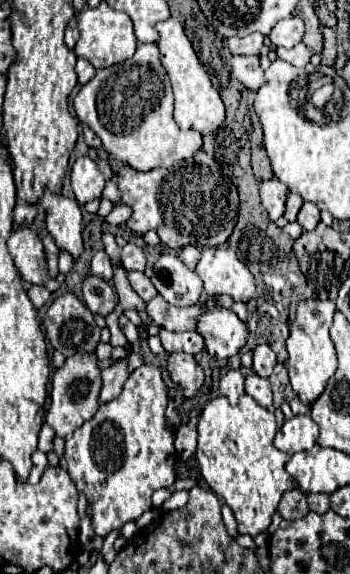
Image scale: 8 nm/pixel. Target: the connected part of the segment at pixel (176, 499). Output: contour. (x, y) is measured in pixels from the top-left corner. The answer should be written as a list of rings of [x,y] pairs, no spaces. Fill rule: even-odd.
[[[182,489],[182,491],[174,491],[172,497],[170,497],[168,501],[164,501],[162,511],[174,511],[174,509],[180,509],[180,507],[186,505],[186,501],[188,501],[188,491],[186,491],[186,489]]]

